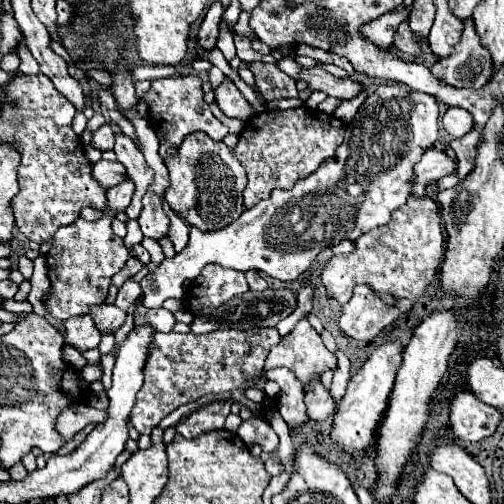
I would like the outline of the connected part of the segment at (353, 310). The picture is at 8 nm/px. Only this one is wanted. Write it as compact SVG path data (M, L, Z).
M358 284L350 302L342 306L338 324L346 336L356 338L360 342L370 342L386 326L398 320L400 314L404 314L402 310L406 308L402 308L400 300L394 306L388 306L378 294L374 294L374 290L364 284Z

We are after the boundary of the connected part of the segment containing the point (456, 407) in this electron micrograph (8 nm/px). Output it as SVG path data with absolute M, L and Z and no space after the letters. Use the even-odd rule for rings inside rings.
M462 390L450 400L450 426L456 438L480 442L492 436L500 422L500 410L482 404L472 392Z

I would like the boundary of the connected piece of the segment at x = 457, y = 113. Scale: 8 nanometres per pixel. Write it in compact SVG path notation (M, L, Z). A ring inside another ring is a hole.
M450 106L446 110L446 116L442 118L444 130L452 136L452 138L462 138L466 132L470 132L470 126L474 126L474 120L470 116L470 112L458 108L458 106Z

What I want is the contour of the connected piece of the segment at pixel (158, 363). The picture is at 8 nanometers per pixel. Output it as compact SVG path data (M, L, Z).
M276 328L254 330L216 330L208 334L162 334L154 332L144 366L144 384L138 392L130 422L140 434L150 434L172 410L194 402L206 394L222 394L242 388L264 370L264 362L274 344L280 342Z

